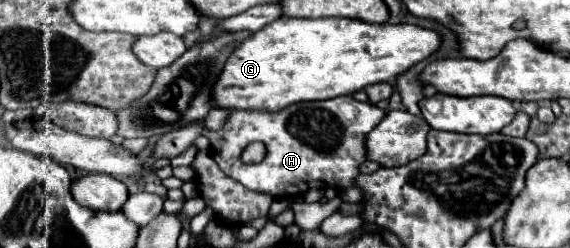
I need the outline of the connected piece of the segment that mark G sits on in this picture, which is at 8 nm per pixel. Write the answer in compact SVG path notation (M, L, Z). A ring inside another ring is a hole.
M279 17L261 31L253 33L249 41L241 41L237 53L229 57L217 85L213 85L213 105L219 109L239 111L281 111L287 105L301 101L333 99L339 95L351 95L367 85L393 81L399 73L411 65L423 61L435 53L441 45L441 35L433 29L417 25L367 25L363 21L349 19L287 19Z

